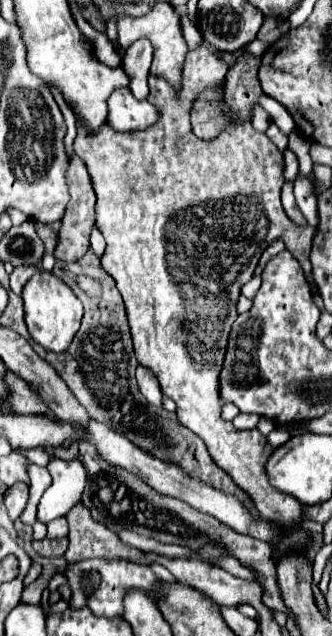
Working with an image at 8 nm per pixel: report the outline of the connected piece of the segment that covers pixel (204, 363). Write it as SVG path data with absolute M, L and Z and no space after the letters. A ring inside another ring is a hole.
M202 46L186 54L184 68L190 68L190 76L186 72L184 88L178 96L174 96L174 90L164 80L149 76L150 92L147 99L158 110L158 122L142 132L120 134L110 130L106 124L102 132L86 136L78 124L74 152L84 160L92 178L98 198L96 224L106 238L102 266L116 280L116 286L124 298L138 364L150 368L156 374L162 394L176 402L178 420L204 440L212 460L232 478L240 490L252 498L260 518L280 528L280 538L272 544L274 564L286 554L304 554L310 560L308 550L312 538L302 526L300 502L292 496L286 496L284 492L278 492L270 486L270 482L266 482L264 464L272 452L272 446L256 428L236 430L232 422L224 420L220 414L220 370L228 348L230 326L236 320L236 300L240 296L240 288L252 278L260 254L272 240L282 236L286 250L296 256L302 270L306 272L308 282L314 284L308 256L316 230L294 224L282 210L280 188L284 184L284 160L280 150L264 132L256 132L250 122L240 120L234 120L212 140L200 140L192 131L190 107L204 90L222 88L228 64L208 46Z

